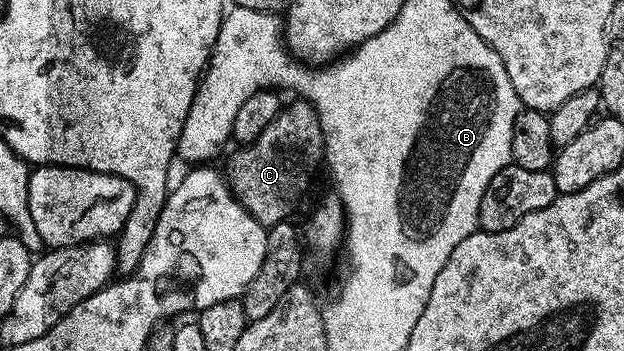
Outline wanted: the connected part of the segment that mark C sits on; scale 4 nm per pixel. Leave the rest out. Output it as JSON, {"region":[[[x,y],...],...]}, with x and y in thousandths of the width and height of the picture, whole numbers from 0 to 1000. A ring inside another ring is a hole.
{"region":[[[476,279],[471,296],[458,293],[444,333],[401,410],[381,419],[381,433],[367,444],[367,459],[357,476],[357,499],[367,516],[367,538],[415,635],[426,644],[446,638],[468,618],[470,590],[482,570],[482,556],[495,536],[495,490],[516,464],[521,442],[521,385],[514,376],[514,350],[500,293],[489,279]]]}

